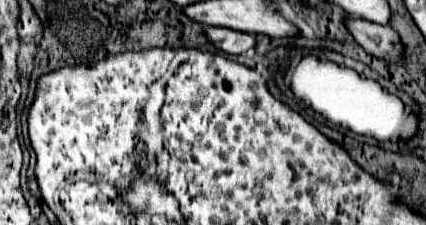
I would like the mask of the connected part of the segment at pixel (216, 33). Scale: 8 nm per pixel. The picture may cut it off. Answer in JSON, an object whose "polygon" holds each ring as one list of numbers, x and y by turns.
{"polygon":[[206,28,206,38,222,52,238,56,242,52,246,52,248,48,252,48,256,44,256,40,252,36,248,36,246,32,238,32,238,30,230,30,230,28]]}

